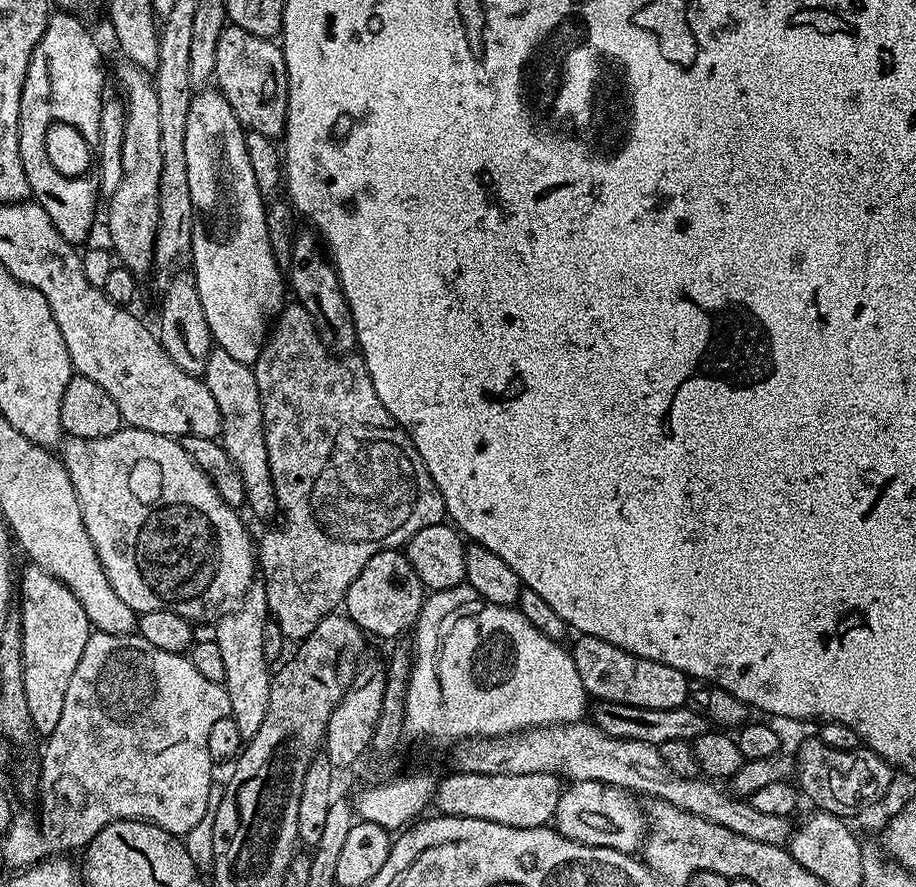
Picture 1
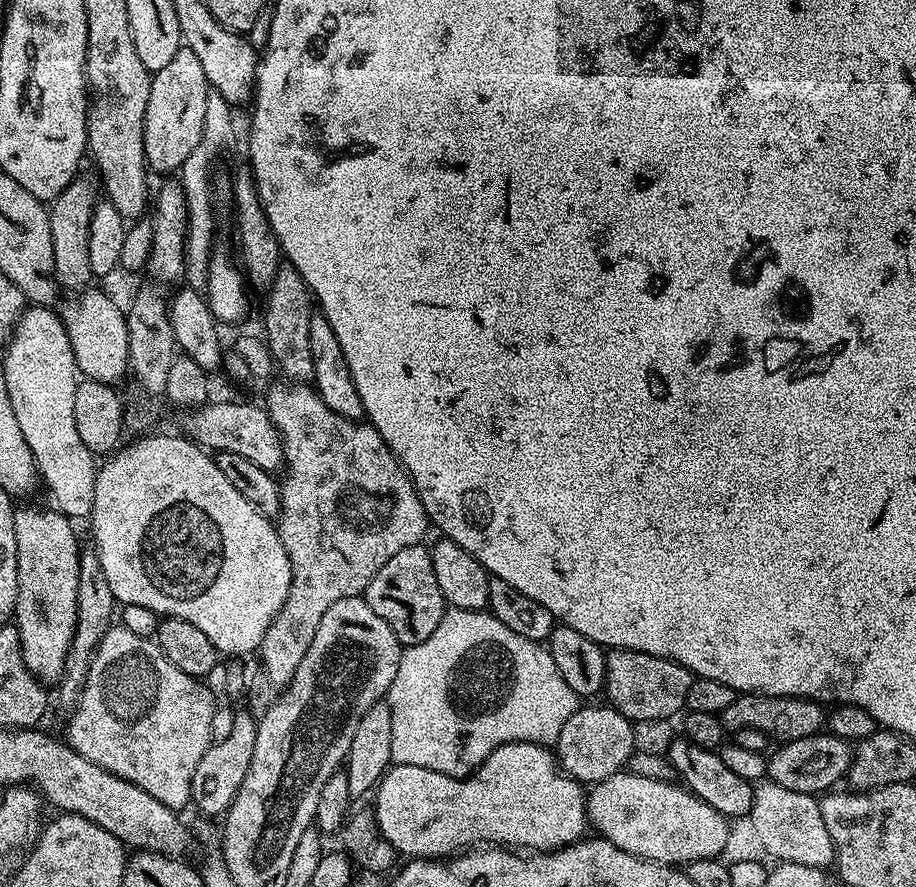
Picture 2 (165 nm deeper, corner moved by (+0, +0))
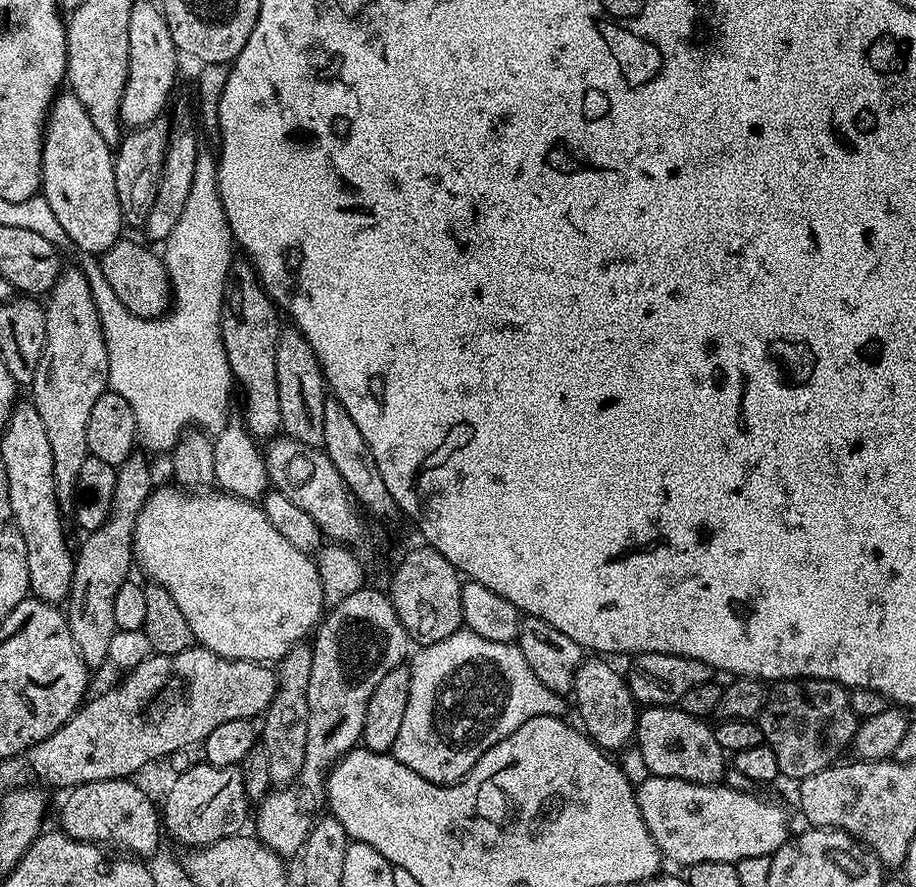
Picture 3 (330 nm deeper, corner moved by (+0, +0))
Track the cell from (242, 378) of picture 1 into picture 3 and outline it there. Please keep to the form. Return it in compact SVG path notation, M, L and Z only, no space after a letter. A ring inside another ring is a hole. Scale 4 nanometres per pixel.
M122 238L110 250L106 250L100 257L99 279L106 286L114 290L116 300L130 310L130 314L138 314L147 320L155 320L157 316L164 315L172 302L172 283L163 259L156 256L148 248L128 238Z

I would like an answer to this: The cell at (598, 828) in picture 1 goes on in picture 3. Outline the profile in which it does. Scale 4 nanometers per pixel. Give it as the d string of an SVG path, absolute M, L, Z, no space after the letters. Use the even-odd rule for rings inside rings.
M650 775L641 784L635 785L636 802L650 832L650 838L658 846L665 861L687 866L698 862L730 862L735 864L742 858L771 856L789 839L788 816L776 800L767 800L764 796L755 796L755 791L730 788L727 783L695 784L669 776Z

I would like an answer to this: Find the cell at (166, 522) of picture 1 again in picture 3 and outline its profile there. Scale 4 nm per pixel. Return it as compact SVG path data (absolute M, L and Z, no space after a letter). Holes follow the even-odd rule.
M157 487L138 514L132 535L135 567L141 568L151 583L170 590L182 614L186 614L186 622L190 622L197 645L231 660L280 661L305 639L307 632L315 633L325 615L324 587L315 559L298 546L290 546L270 526L270 518L259 503L221 490L189 494L171 487Z

